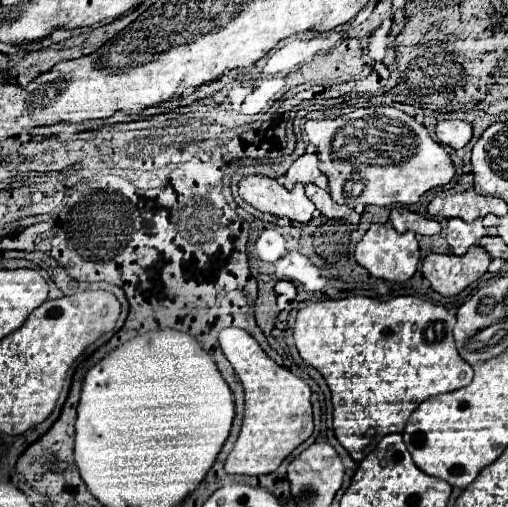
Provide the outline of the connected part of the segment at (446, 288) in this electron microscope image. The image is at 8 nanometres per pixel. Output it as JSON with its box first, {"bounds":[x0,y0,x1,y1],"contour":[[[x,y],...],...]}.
{"bounds":[421,246,491,296],"contour":[[[471,246],[467,254],[429,254],[423,260],[421,272],[431,282],[431,288],[443,296],[455,296],[471,282],[487,272],[491,256],[481,246]]]}

